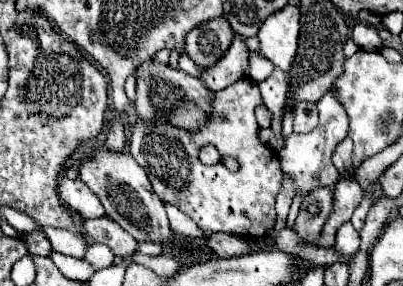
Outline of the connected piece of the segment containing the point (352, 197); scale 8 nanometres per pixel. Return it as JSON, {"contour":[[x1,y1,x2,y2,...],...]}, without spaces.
{"contour":[[341,177,334,186,334,203,330,219,323,227,323,234,317,242,317,246,333,246,335,244,335,234,339,226,351,220,355,208,363,200,363,188,357,184,355,178]]}

